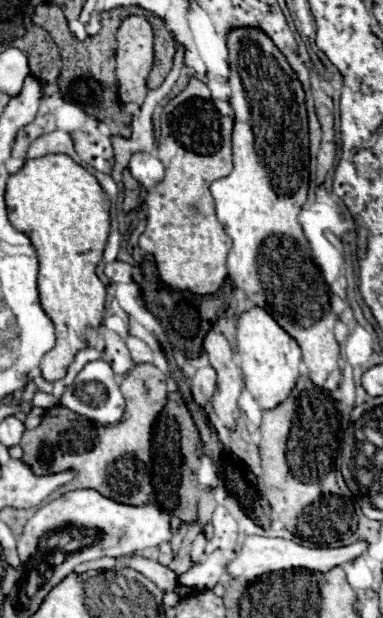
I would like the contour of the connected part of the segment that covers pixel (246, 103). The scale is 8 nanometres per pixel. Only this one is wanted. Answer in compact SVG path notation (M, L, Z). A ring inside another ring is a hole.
M236 27L228 31L228 51L230 51L230 105L234 109L234 131L232 131L232 151L234 169L228 177L214 181L210 185L212 197L216 201L218 221L232 239L232 249L228 253L228 275L232 283L246 291L246 295L260 307L268 309L272 317L284 327L300 345L302 359L308 367L310 379L328 391L338 389L342 381L340 371L340 349L334 337L336 313L330 307L330 291L322 279L320 269L314 265L310 255L310 245L298 223L300 207L308 193L308 117L304 89L298 81L294 69L274 45L274 41L258 27Z

